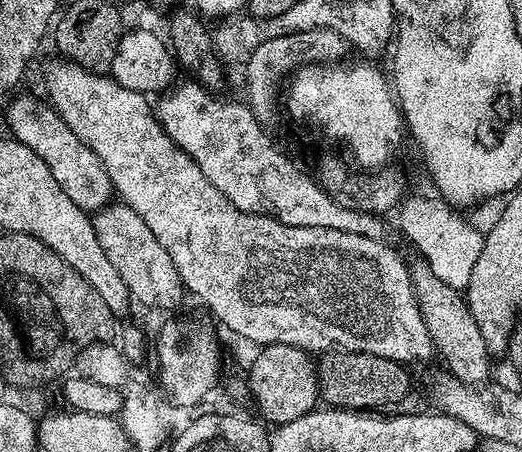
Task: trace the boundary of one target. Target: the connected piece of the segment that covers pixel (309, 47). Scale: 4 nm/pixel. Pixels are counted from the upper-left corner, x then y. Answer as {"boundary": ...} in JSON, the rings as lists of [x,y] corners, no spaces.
{"boundary":[[[330,30],[298,31],[292,35],[275,37],[265,41],[253,51],[246,62],[248,68],[248,96],[246,102],[258,117],[265,117],[272,111],[272,90],[280,78],[291,76],[297,67],[305,63],[331,64],[339,60],[346,51],[346,44],[336,32]]]}

